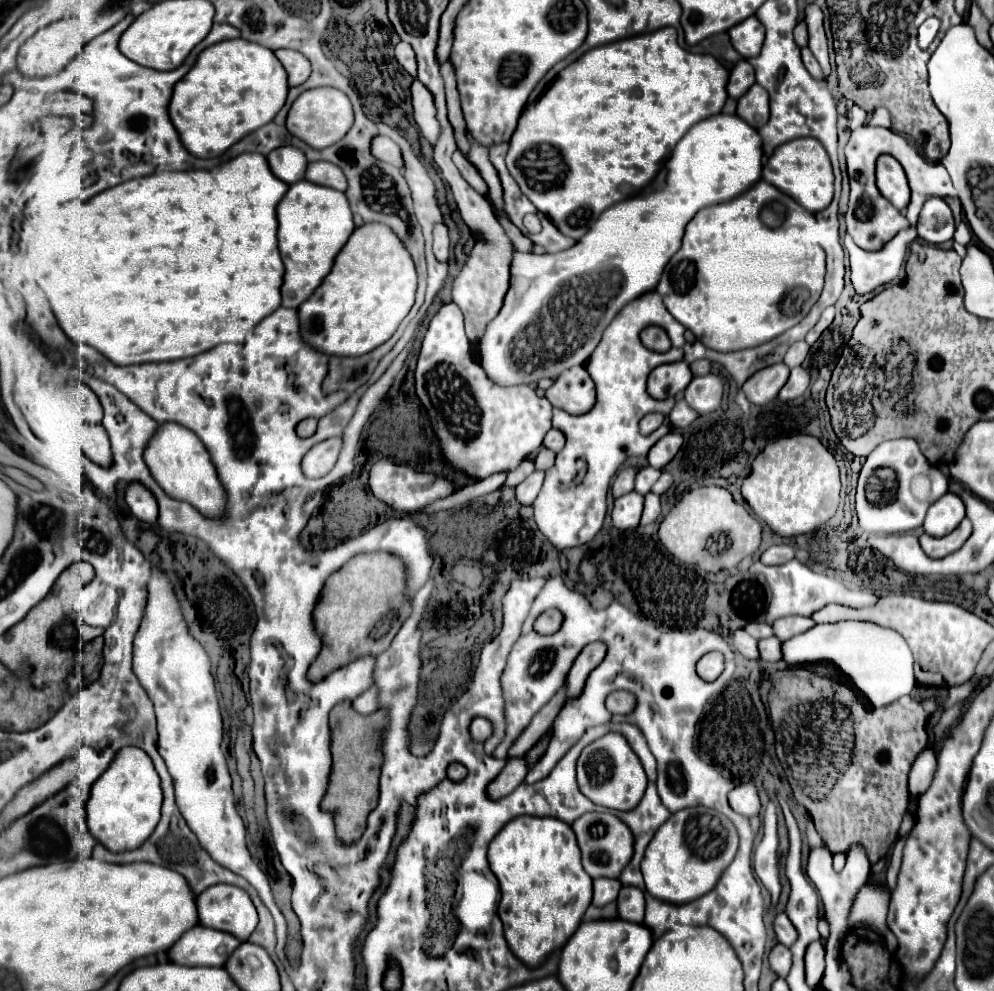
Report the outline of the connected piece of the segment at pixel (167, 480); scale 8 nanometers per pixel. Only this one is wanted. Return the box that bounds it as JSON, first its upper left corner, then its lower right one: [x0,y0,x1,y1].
[144,422,224,518]

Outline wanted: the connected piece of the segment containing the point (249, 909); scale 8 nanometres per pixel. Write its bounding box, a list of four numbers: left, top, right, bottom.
[196,884,258,942]

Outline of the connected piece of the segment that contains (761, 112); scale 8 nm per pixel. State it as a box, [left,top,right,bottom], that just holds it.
[736,84,770,128]

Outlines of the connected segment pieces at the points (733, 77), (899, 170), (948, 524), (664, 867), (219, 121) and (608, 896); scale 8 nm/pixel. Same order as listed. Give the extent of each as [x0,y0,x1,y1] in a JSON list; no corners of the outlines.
[[726,60,754,100],[876,154,910,210],[924,492,964,538],[642,806,738,902],[168,38,286,158],[592,877,622,906]]

